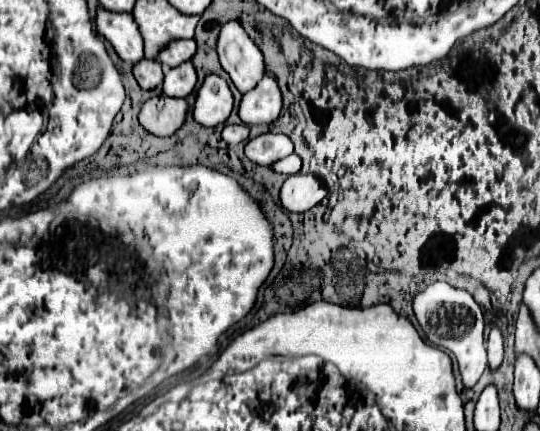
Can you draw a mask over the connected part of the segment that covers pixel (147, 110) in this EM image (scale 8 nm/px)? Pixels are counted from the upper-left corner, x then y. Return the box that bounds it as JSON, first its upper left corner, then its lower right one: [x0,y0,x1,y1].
[139,94,189,136]

